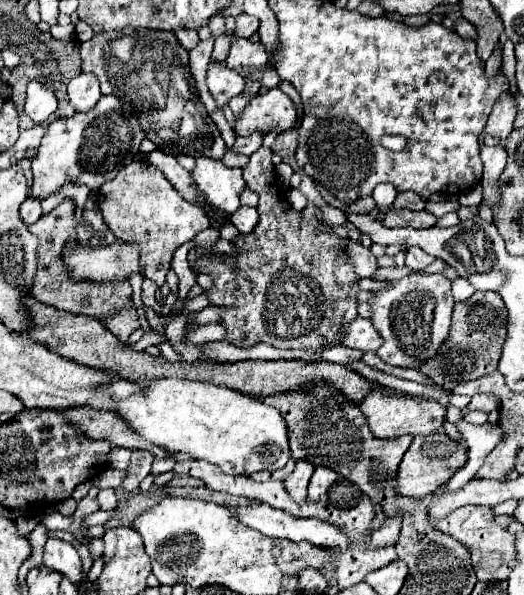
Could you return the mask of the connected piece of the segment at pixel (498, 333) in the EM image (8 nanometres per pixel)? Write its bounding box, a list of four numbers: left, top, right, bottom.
[418,292,508,390]

